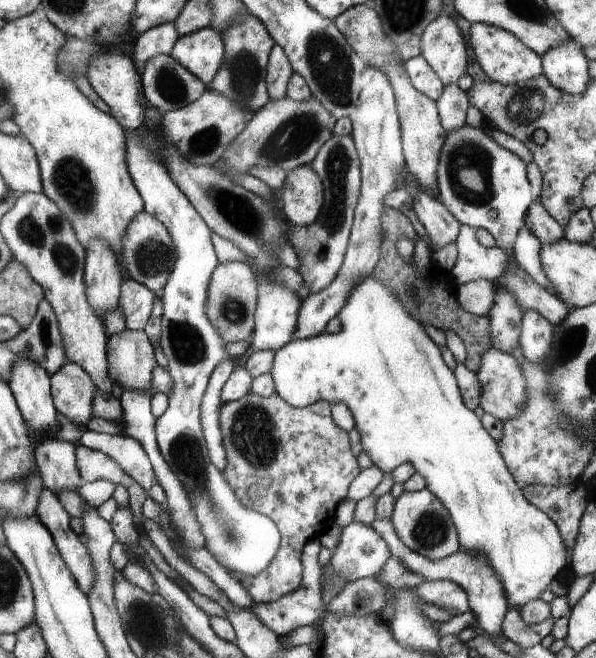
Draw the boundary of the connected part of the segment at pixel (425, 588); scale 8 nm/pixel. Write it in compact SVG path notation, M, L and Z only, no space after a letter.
M447 578L425 580L415 590L419 598L425 600L425 604L435 604L439 608L445 608L449 614L453 614L453 618L469 610L467 592Z

